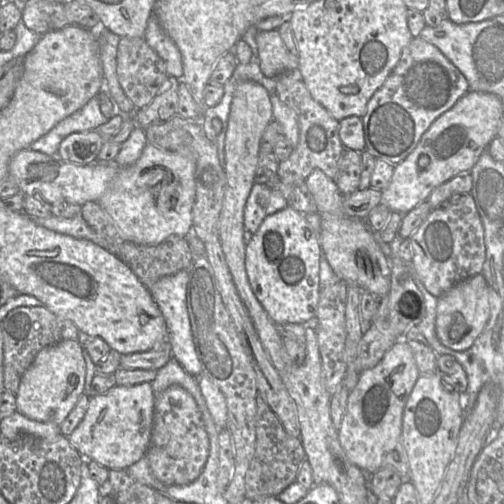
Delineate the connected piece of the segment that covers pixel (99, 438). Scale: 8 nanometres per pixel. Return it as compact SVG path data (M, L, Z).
M149 382L132 386L116 384L106 393L89 398L87 411L78 426L68 436L68 440L71 446L87 460L94 460L108 469L126 469L145 456L148 449L154 401L155 395Z

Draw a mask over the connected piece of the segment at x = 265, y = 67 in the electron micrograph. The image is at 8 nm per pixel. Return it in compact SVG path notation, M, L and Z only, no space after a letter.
M277 29L259 31L256 35L259 66L268 78L276 78L282 72L298 68L298 56L286 48Z

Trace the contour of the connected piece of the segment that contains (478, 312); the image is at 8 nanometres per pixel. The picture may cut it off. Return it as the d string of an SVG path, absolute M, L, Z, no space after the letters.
M482 274L464 279L437 298L435 330L440 342L454 350L469 349L490 317L489 287Z

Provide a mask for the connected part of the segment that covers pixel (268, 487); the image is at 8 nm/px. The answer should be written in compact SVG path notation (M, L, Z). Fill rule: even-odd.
M259 393L256 403L255 452L245 477L246 499L248 501L278 497L288 486L296 482L299 468L303 461L307 460L301 439L286 432L277 415Z

